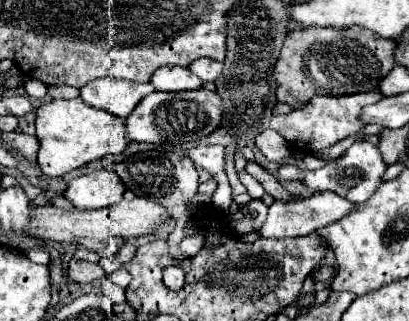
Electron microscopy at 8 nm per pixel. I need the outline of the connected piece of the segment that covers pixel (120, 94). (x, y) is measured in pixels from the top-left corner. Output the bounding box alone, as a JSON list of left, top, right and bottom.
[81,77,155,119]

